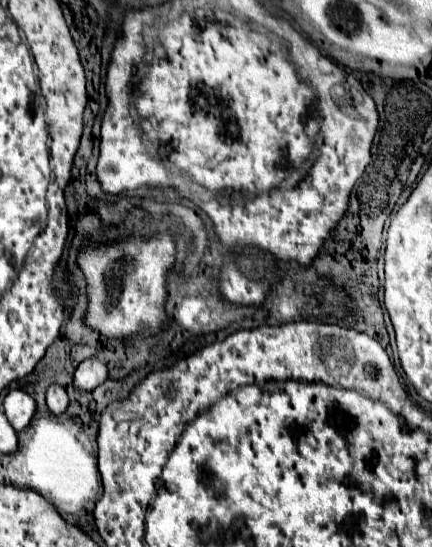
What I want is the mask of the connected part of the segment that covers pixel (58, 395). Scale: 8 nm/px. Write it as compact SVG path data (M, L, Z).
M50 385L48 387L48 393L46 393L46 403L48 403L48 409L54 413L54 415L60 415L66 411L70 399L68 399L68 393L62 385Z

